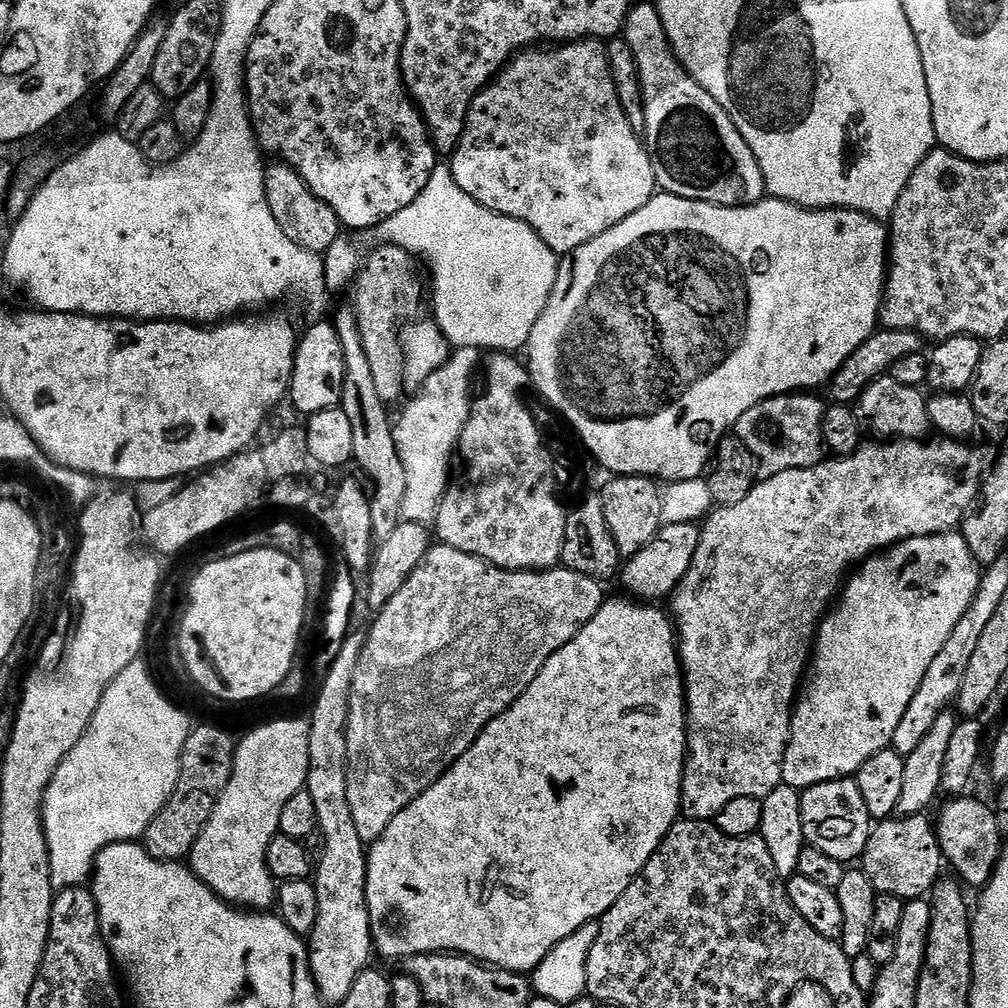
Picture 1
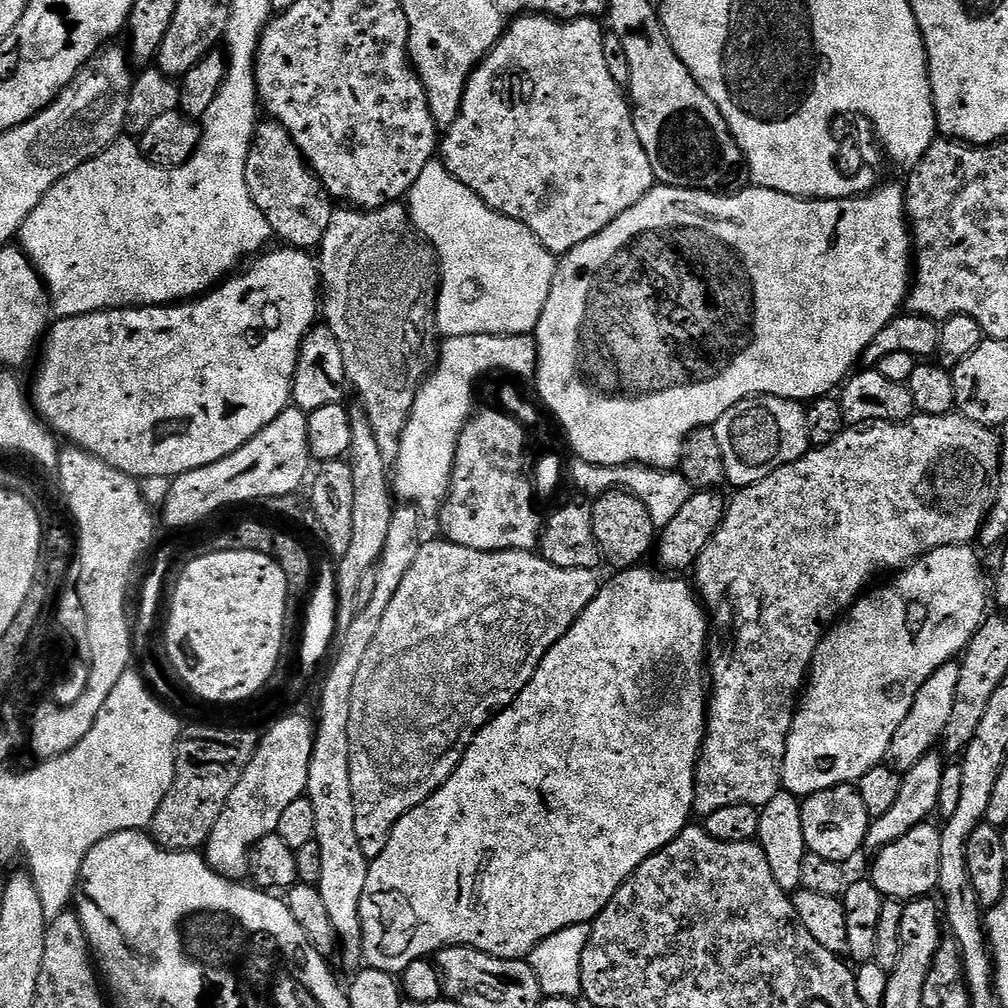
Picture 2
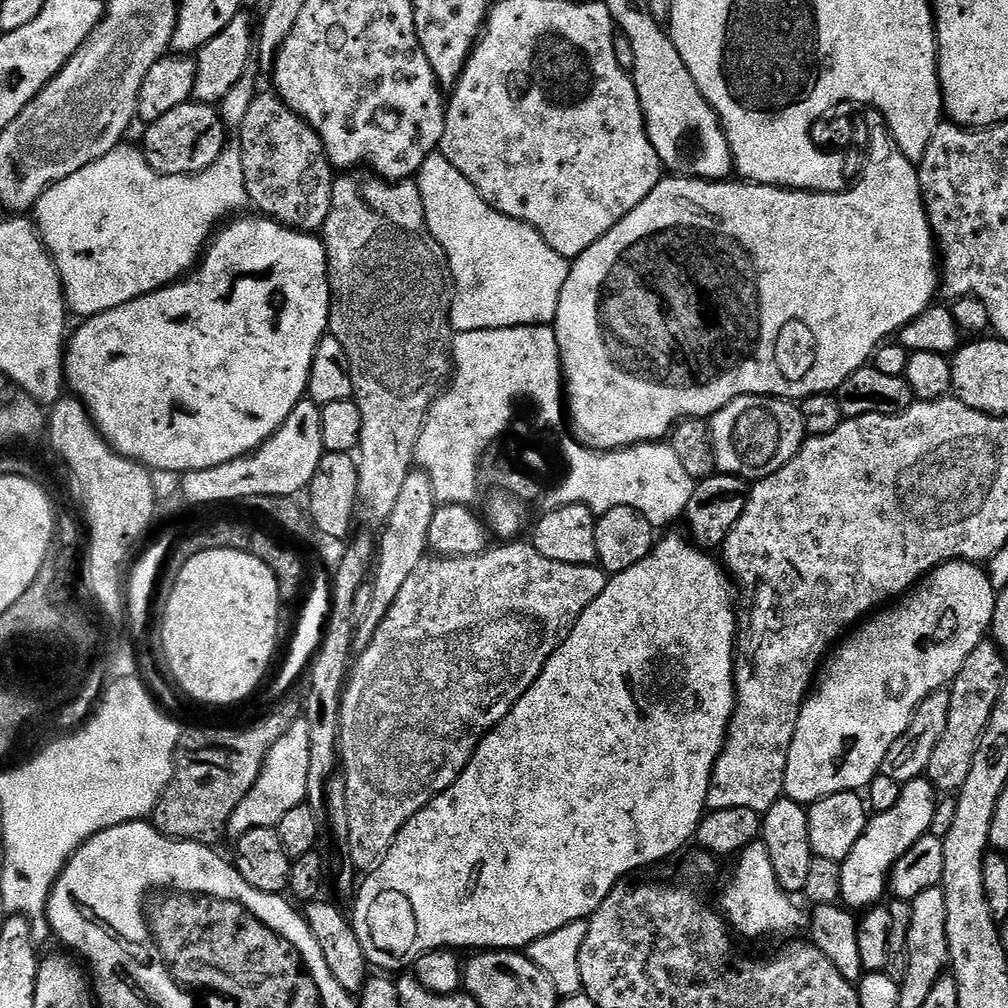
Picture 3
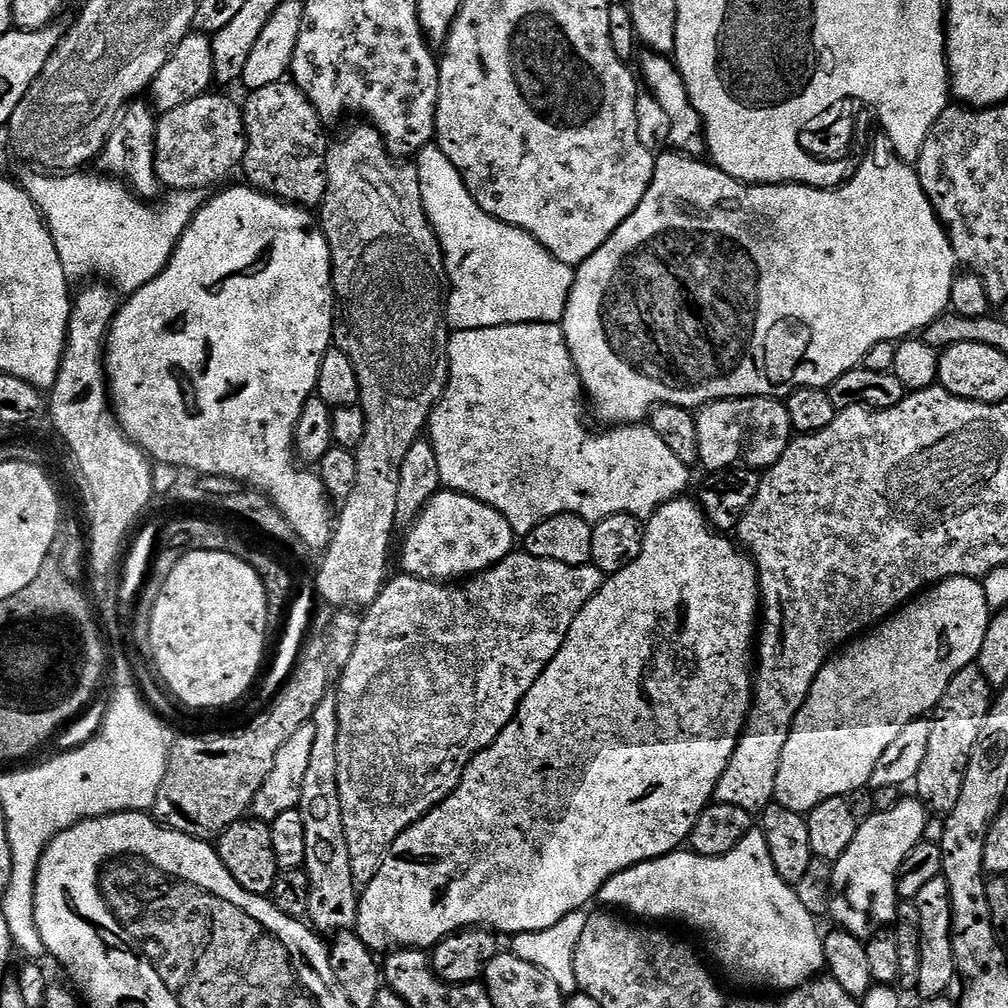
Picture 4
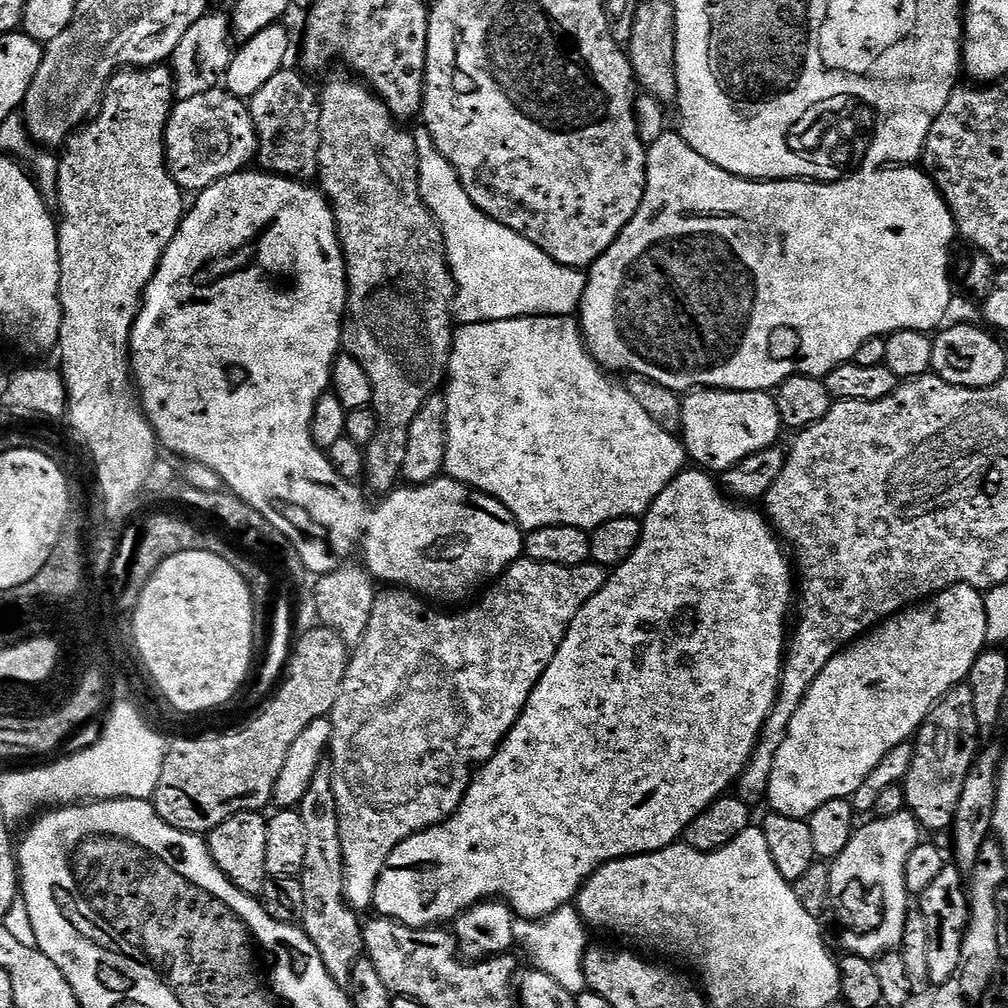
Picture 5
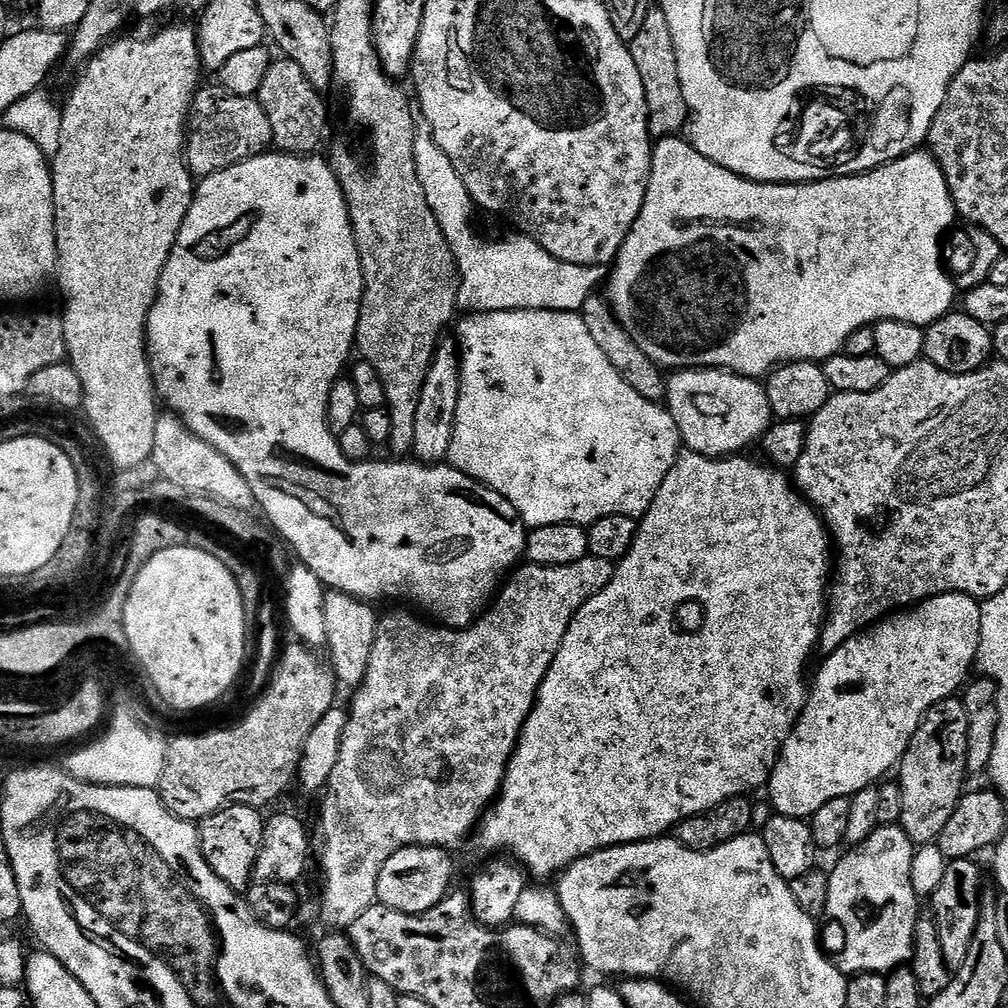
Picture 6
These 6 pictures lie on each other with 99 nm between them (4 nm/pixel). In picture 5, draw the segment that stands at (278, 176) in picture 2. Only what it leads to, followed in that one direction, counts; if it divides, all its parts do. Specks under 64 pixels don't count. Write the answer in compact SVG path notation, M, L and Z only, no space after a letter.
M296 72L274 74L250 101L254 130L258 134L258 164L273 176L312 182L320 171L320 97Z

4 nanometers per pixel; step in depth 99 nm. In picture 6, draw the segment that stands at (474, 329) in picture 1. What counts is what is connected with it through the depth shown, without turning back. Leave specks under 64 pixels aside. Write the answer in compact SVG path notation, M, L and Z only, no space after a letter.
M421 123L416 129L414 142L414 162L418 162L418 182L422 182L422 190L426 190L426 202L430 202L430 210L434 210L434 218L438 218L438 226L452 247L456 259L456 268L460 272L460 293L456 299L457 309L468 314L478 312L580 312L586 302L597 291L596 288L605 283L606 272L603 267L591 268L567 264L554 258L538 242L523 234L511 234L505 240L483 240L472 229L472 212L474 205L466 186L462 186L462 178L458 178L458 170L454 170L454 162L436 143L432 137L430 126Z

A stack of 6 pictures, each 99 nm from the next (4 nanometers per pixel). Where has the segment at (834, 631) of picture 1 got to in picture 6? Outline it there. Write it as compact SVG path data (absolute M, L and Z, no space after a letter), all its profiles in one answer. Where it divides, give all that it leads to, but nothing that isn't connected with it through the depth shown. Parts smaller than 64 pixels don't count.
M961 592L932 596L921 604L901 610L881 620L880 623L872 625L871 628L852 636L842 646L838 646L838 650L829 652L823 657L824 665L817 670L816 681L811 681L808 701L804 704L802 714L792 728L784 747L781 748L780 757L777 758L772 776L766 785L766 793L768 792L766 800L775 815L808 820L815 812L822 810L822 806L826 806L826 802L834 802L834 798L842 798L843 796L851 798L857 792L861 792L863 788L873 787L877 782L883 781L887 777L884 775L891 768L893 771L899 765L913 734L924 721L924 715L938 702L953 699L965 687L966 681L969 679L968 671L973 671L980 645L980 605L981 601Z

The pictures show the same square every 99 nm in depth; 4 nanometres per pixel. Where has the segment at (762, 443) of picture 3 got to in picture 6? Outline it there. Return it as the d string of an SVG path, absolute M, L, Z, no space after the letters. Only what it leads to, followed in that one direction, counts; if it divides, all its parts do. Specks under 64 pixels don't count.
M676 370L667 377L667 382L666 407L678 426L683 447L699 456L727 458L743 453L774 423L768 389L759 379L741 378L723 370Z

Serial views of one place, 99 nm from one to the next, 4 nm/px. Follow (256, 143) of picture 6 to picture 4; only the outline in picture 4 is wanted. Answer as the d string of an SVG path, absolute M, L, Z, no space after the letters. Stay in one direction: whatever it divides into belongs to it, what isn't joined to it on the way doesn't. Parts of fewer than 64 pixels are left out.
M212 95L194 98L194 102L186 102L186 106L178 106L178 110L165 112L157 119L154 170L165 189L173 192L200 192L226 179L235 168L237 171L243 165L248 139L241 105L235 104L228 96Z

